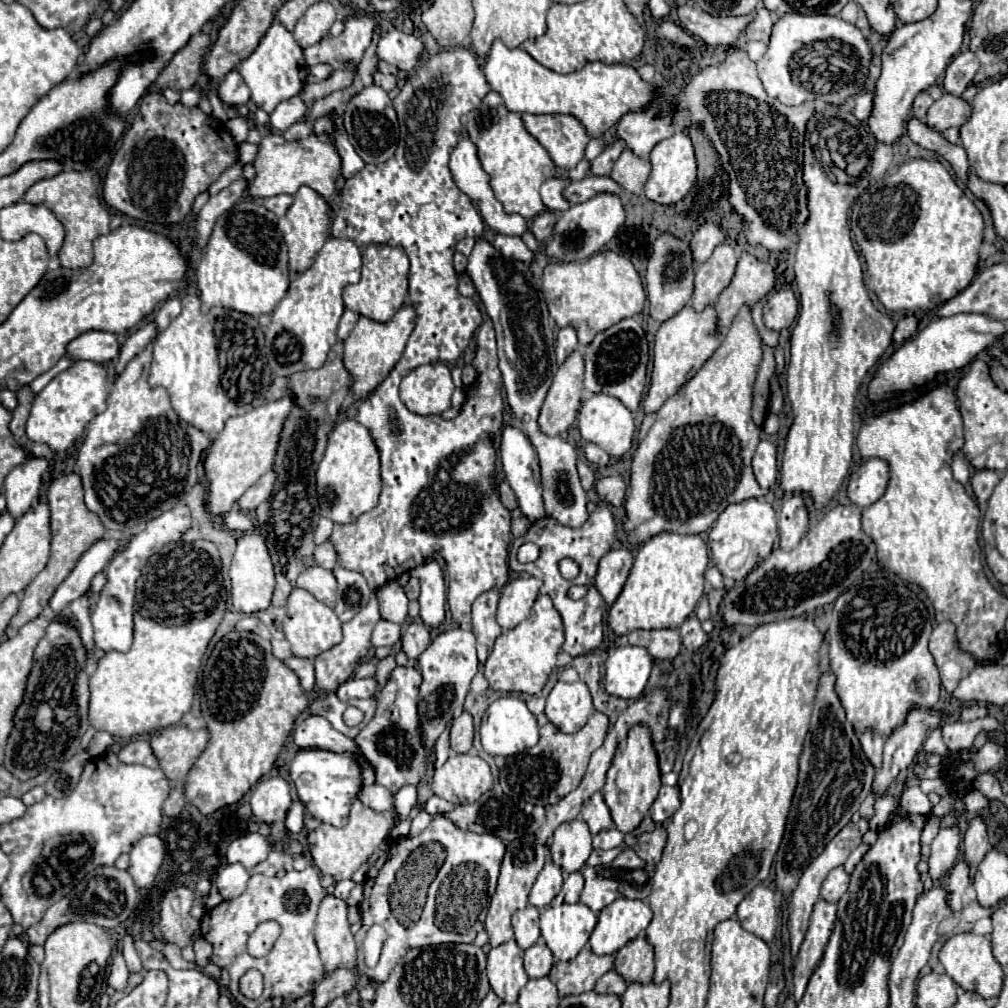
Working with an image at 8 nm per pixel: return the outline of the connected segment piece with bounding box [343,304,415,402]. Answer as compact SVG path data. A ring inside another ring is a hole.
M405 304L389 322L381 324L381 322L373 322L365 316L359 318L359 322L355 324L355 328L351 330L351 334L345 340L345 356L343 356L343 364L347 368L347 372L353 378L353 384L349 388L349 398L353 402L359 402L363 398L367 398L389 374L389 370L397 364L397 360L403 354L403 348L409 340L409 334L415 326L415 312L411 310L411 304Z

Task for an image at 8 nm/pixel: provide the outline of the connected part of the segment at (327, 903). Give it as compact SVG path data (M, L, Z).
M333 894L323 898L315 922L315 942L321 952L325 972L335 968L355 968L357 944L349 932L345 900Z

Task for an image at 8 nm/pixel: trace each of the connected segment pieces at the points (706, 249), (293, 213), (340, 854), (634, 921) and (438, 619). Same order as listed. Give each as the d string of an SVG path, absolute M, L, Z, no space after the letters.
M703 224L691 238L689 242L689 248L691 248L691 254L693 254L693 260L695 262L705 262L715 246L719 246L723 242L723 234L719 230L719 226L715 224Z
M301 186L293 196L293 204L289 206L287 214L279 220L279 230L283 232L285 244L289 248L289 270L305 272L313 264L319 246L323 246L323 242L331 236L331 208L321 194Z
M355 800L353 806L351 806L349 822L343 828L333 828L329 824L319 824L313 832L309 832L307 840L309 840L309 850L311 850L311 856L313 856L313 862L323 874L331 874L337 882L347 880L359 870L359 866L371 856L371 852L383 840L389 838L391 828L393 828L393 820L387 814L375 812L373 808Z
M619 898L601 910L589 944L595 954L615 954L629 940L635 940L649 922L651 908L645 902Z
M427 560L409 572L421 584L421 620L427 626L439 626L445 618L445 582L443 572L435 560Z

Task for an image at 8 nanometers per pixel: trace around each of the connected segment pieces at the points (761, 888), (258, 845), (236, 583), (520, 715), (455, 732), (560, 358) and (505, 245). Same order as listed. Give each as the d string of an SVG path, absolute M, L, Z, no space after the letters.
M765 884L755 886L737 906L737 918L747 932L769 942L777 930L775 892Z
M253 832L245 834L237 840L233 840L227 848L227 862L241 862L247 866L247 870L255 868L259 862L263 862L271 852L271 844L265 836Z
M243 534L237 540L237 550L231 560L229 568L229 578L231 578L231 598L233 598L233 608L243 614L253 614L259 610L265 610L271 606L271 596L275 588L275 574L273 574L273 564L265 546L265 540L259 534Z
M505 696L495 700L487 712L483 714L481 720L481 744L487 754L491 756L513 756L519 754L531 746L537 744L539 740L539 726L535 722L535 716L529 712L527 704L515 696Z
M463 712L459 718L453 720L451 726L451 748L459 754L469 752L473 746L473 720L469 712Z
M571 326L561 328L557 336L557 362L565 362L569 352L575 352L577 348L579 348L579 342L577 342L575 330Z
M497 234L493 240L493 246L507 258L515 258L521 262L531 262L531 258L533 258L533 252L523 244L523 240L519 236Z

